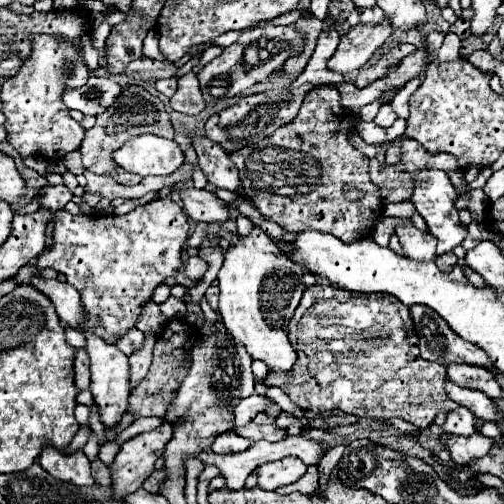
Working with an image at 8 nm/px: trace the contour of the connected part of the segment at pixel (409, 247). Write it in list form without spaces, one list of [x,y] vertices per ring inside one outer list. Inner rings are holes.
[[[399,219],[395,221],[395,233],[401,239],[403,253],[415,261],[431,261],[435,259],[435,237],[431,237],[427,231],[419,231],[411,219]]]

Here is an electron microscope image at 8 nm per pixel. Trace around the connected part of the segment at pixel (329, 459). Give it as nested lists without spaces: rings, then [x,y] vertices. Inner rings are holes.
[[[337,445],[334,448],[327,451],[327,453],[322,457],[318,467],[319,472],[319,493],[323,494],[326,489],[329,477],[339,463],[341,457],[343,456],[343,451],[345,450],[344,445]]]

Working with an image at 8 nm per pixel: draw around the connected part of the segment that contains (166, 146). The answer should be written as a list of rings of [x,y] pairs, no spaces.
[[[151,133],[131,137],[113,153],[113,159],[125,171],[141,177],[171,175],[185,163],[185,157],[175,141],[161,139]]]

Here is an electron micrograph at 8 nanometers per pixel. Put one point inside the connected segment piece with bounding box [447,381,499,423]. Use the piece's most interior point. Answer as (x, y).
(479, 404)

